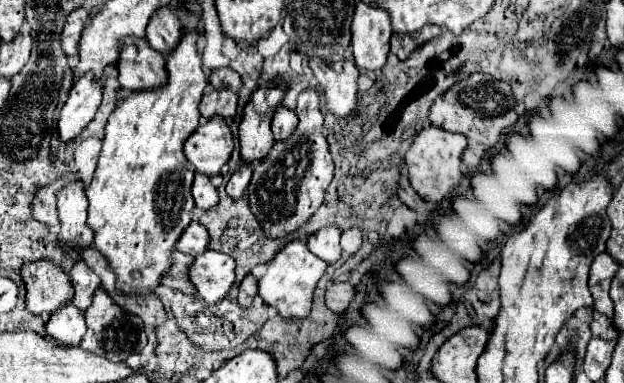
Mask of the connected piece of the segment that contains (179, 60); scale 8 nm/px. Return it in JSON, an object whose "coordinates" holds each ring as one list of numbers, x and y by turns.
{"coordinates":[[186,17,184,39,166,59,168,85,132,93,110,115,98,169,86,189,94,247,106,257,116,273,116,287,124,293,154,295,164,273,168,273,168,265,172,265,176,239,192,221,190,187,196,169,188,165,182,145,200,125,198,107,206,87,196,23,194,17]]}

